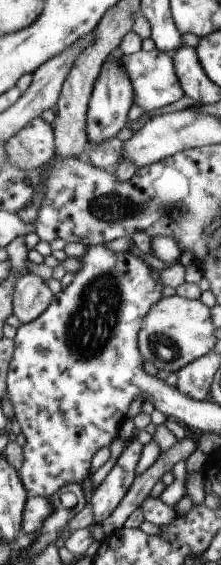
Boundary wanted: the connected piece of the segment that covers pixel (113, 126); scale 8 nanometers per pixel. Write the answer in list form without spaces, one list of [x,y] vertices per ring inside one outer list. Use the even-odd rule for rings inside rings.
[[[120,46],[106,59],[102,73],[98,77],[95,89],[89,104],[87,133],[89,143],[108,143],[108,139],[116,138],[122,129],[128,126],[128,113],[134,105],[134,87],[122,61],[124,51]]]

